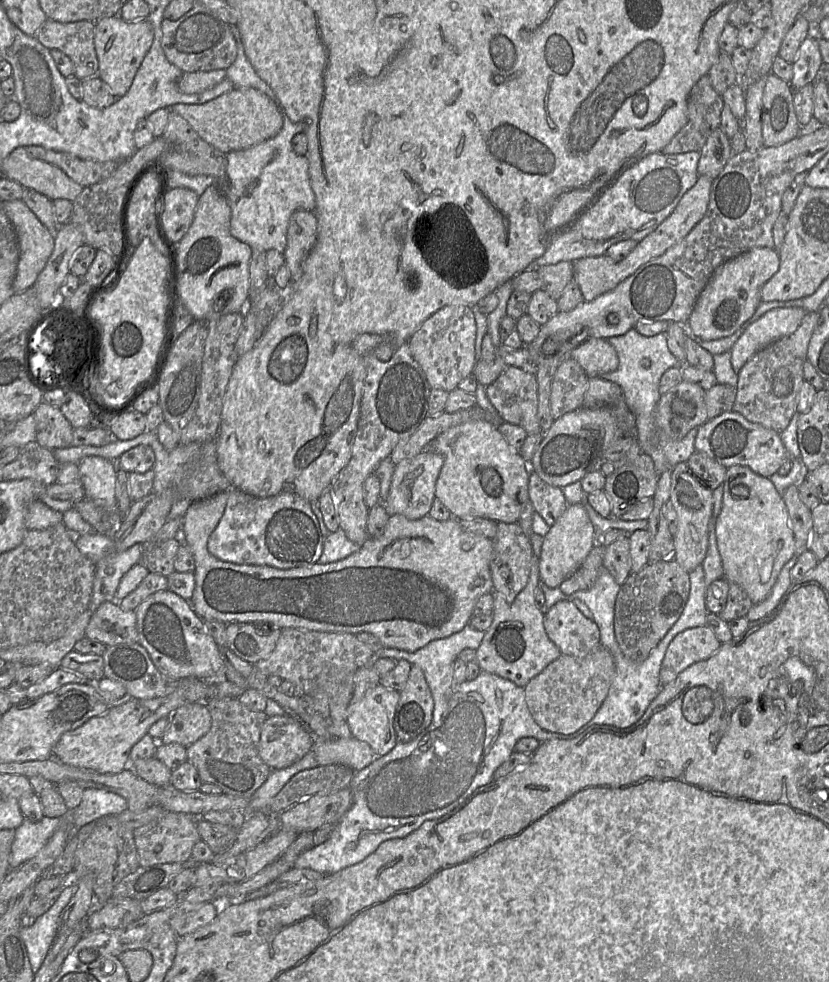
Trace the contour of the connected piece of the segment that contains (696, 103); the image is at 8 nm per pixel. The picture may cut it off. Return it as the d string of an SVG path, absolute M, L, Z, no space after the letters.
M708 75L692 87L687 99L687 123L661 152L666 155L699 151L711 133L720 128L724 101L712 87Z

